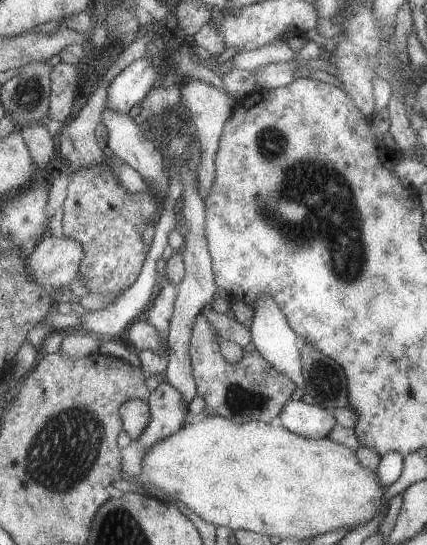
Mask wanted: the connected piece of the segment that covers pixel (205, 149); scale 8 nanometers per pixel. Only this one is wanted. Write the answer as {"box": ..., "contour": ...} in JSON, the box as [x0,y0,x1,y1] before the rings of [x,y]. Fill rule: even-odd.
{"box":[180,78,239,200],"contour":[[[192,78],[182,83],[180,93],[182,101],[188,109],[188,119],[192,129],[195,130],[199,138],[201,162],[198,167],[198,181],[200,181],[200,195],[206,200],[216,180],[216,153],[220,149],[220,141],[222,140],[226,123],[234,115],[239,101],[235,101],[224,89],[218,89],[218,87],[214,87],[214,85],[197,78]]]}

